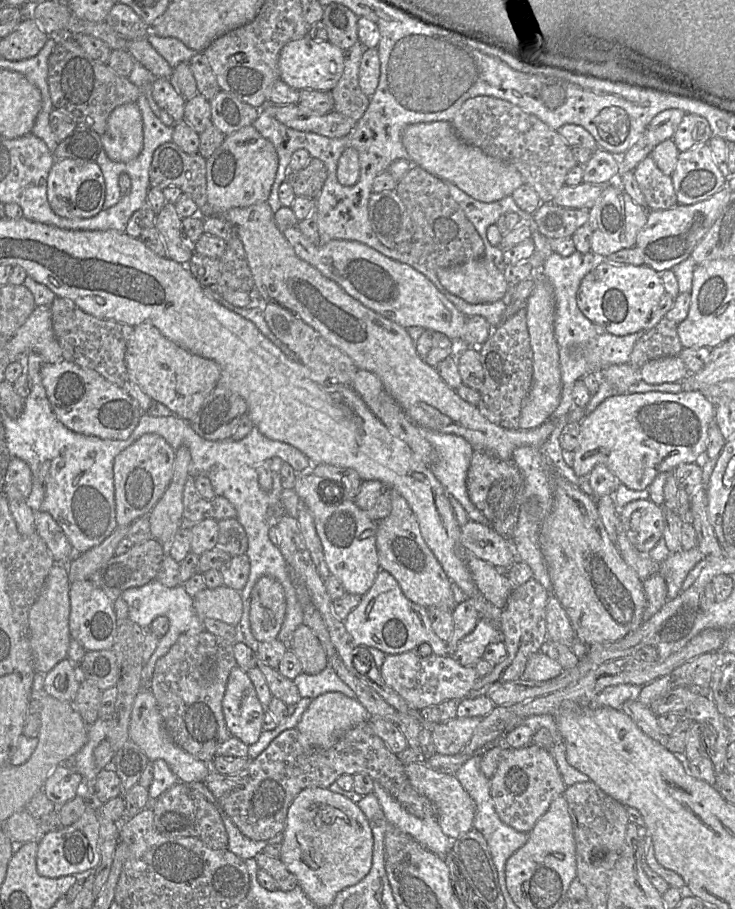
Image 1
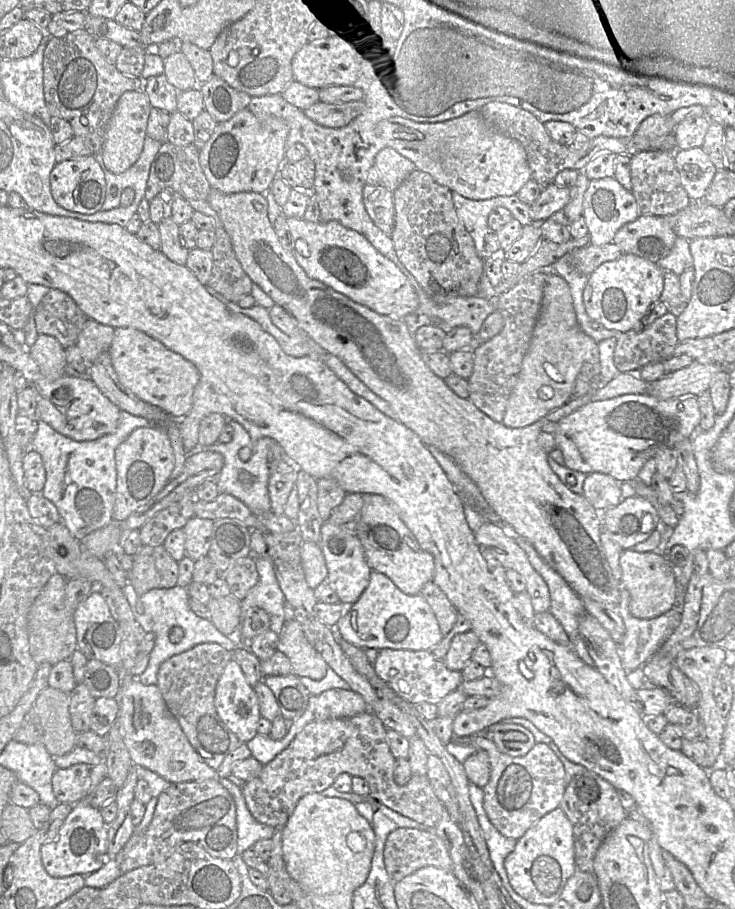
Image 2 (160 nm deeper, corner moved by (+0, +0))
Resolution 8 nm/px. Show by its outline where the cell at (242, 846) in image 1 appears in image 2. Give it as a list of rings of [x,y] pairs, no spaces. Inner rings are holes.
[[[220,778],[218,781],[233,797],[236,805],[237,825],[237,855],[250,849],[257,841],[271,839],[275,828],[258,822],[250,813],[241,787],[235,785],[227,778]]]

